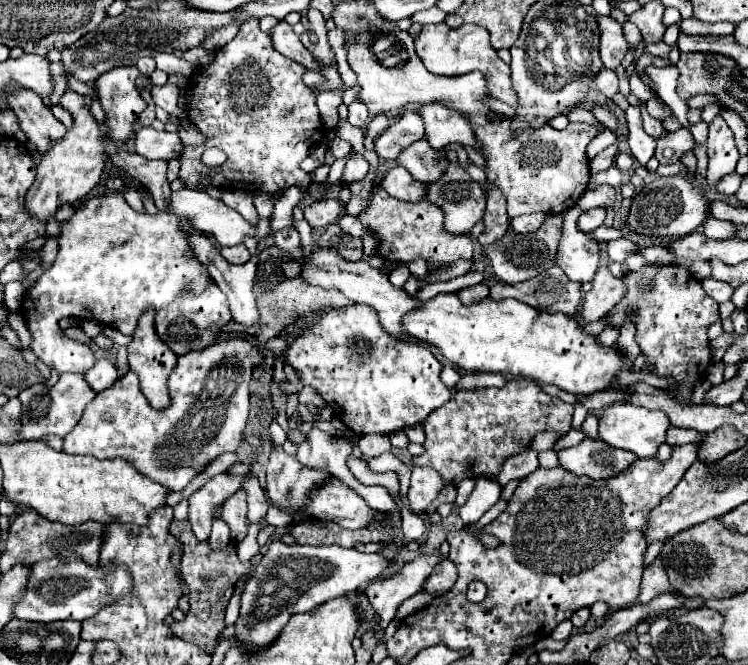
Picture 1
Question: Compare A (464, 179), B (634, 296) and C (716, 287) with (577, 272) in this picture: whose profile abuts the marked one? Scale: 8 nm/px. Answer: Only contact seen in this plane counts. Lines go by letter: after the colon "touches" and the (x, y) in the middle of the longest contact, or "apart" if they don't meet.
A: apart
B: apart
C: apart

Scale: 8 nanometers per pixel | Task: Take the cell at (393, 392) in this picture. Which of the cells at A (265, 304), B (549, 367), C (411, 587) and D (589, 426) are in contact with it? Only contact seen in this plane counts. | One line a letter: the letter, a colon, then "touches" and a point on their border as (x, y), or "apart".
A: touches (335, 308)
B: touches (425, 344)
C: apart
D: apart

